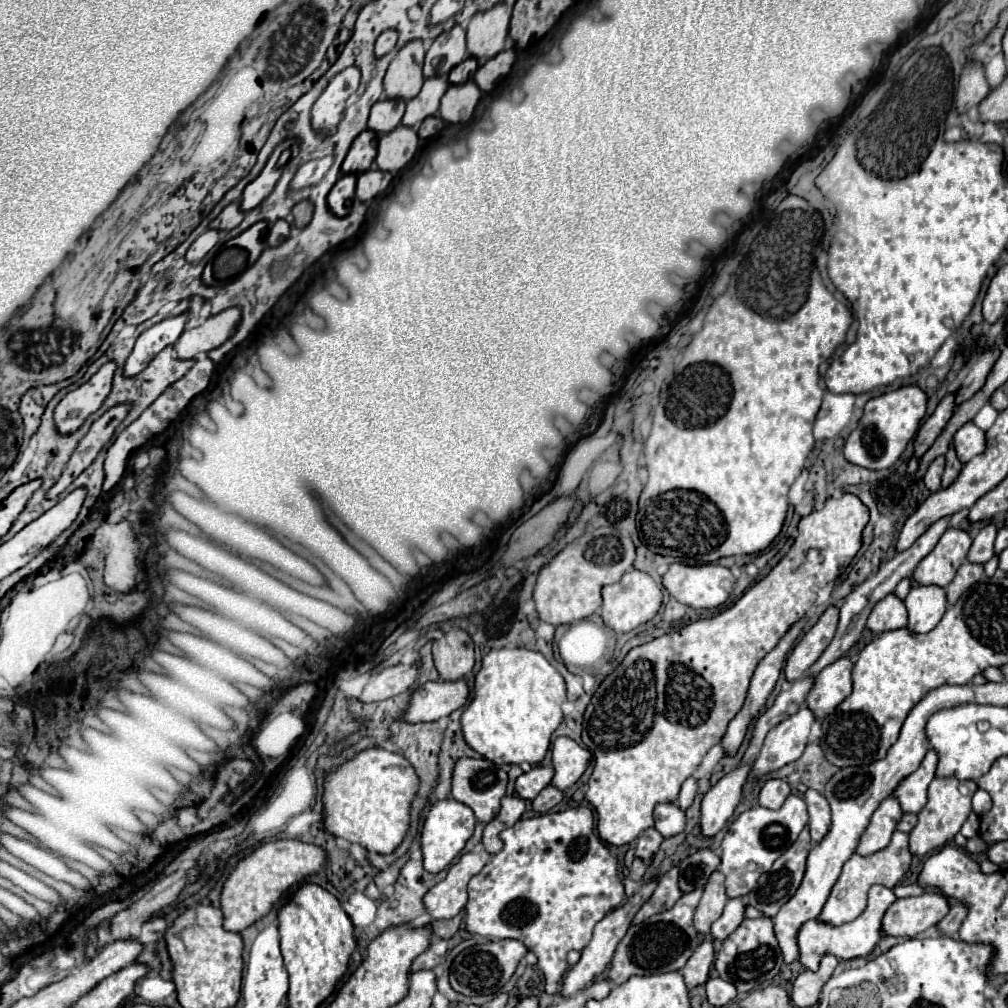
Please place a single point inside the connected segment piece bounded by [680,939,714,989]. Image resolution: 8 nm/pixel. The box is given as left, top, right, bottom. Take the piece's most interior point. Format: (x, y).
(695, 972)

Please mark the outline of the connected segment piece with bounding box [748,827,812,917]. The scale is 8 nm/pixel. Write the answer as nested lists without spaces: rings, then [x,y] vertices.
[[[804,827],[796,843],[776,859],[770,873],[764,873],[758,879],[756,887],[748,895],[748,903],[760,909],[766,917],[774,917],[802,883],[810,849],[810,829]]]

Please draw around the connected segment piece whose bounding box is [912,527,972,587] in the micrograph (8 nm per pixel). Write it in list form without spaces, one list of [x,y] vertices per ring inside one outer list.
[[[948,527],[936,547],[914,569],[912,581],[918,585],[946,587],[954,579],[958,567],[966,561],[970,545],[972,537],[968,533]]]

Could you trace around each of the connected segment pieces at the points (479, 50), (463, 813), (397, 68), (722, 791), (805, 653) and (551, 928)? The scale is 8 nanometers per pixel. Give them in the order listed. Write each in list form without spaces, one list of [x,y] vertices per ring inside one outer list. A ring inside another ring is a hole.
[[[504,3],[476,13],[466,29],[466,49],[468,53],[478,59],[478,63],[496,57],[506,43],[510,27],[510,11]]]
[[[444,799],[444,801],[434,803],[426,821],[424,821],[424,827],[422,827],[424,869],[428,873],[438,873],[444,867],[448,867],[452,863],[452,859],[456,855],[460,855],[466,841],[472,837],[474,825],[476,825],[476,817],[474,817],[474,811],[470,807],[466,807],[454,799]]]
[[[420,39],[410,41],[406,47],[398,51],[392,59],[388,73],[384,77],[384,93],[386,99],[412,99],[420,93],[424,77],[422,77],[422,61],[424,61],[424,43]]]
[[[738,767],[724,775],[702,799],[700,829],[704,837],[714,837],[732,817],[736,805],[742,799],[742,787],[750,773],[750,767]]]
[[[828,607],[818,623],[798,641],[790,657],[786,659],[784,675],[788,681],[796,681],[804,677],[804,671],[814,665],[814,661],[824,653],[826,645],[832,641],[838,625],[838,609]]]
[[[576,807],[576,809],[568,809],[568,811],[562,811],[562,813],[546,813],[546,815],[540,815],[540,817],[532,817],[532,819],[520,819],[516,825],[504,829],[500,833],[500,839],[504,841],[504,849],[496,855],[490,857],[490,861],[486,863],[486,867],[468,883],[468,895],[470,895],[470,901],[466,905],[466,929],[472,933],[472,935],[484,935],[488,939],[518,939],[526,945],[528,951],[532,951],[536,957],[538,957],[538,969],[544,973],[546,977],[546,993],[554,995],[558,991],[558,983],[562,979],[562,975],[566,973],[568,969],[568,963],[566,963],[566,953],[576,949],[576,951],[582,951],[588,941],[592,939],[592,929],[594,925],[606,917],[606,913],[614,911],[618,905],[624,903],[624,885],[618,877],[618,861],[614,855],[610,855],[610,851],[606,849],[606,845],[598,839],[598,835],[594,833],[594,815],[588,807]]]

